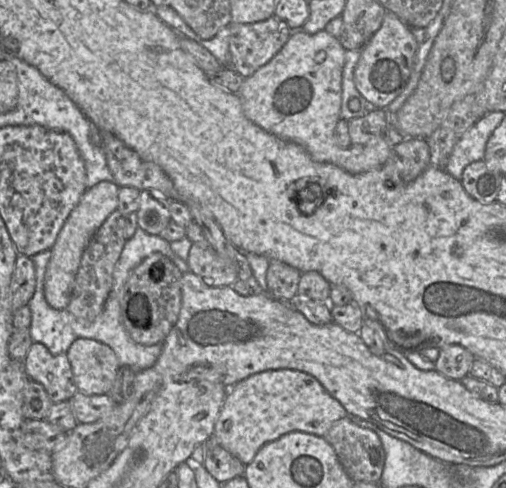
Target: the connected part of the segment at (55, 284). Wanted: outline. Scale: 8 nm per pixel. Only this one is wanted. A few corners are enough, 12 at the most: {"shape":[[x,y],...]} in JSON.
{"shape":[[119,188],[86,189],[51,248],[44,296],[68,307],[84,249],[117,209]]}

